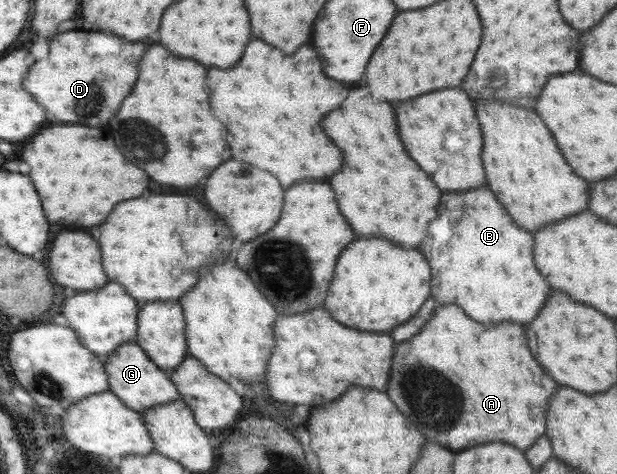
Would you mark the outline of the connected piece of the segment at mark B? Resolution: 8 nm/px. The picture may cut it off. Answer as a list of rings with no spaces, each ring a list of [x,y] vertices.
[[[486,186],[466,192],[448,192],[444,208],[448,208],[448,214],[438,214],[438,220],[430,224],[428,238],[420,244],[420,252],[426,252],[426,260],[434,264],[432,297],[435,302],[440,305],[457,304],[468,316],[484,324],[502,321],[528,324],[552,294],[552,286],[532,258],[533,234],[514,224],[516,221]]]

